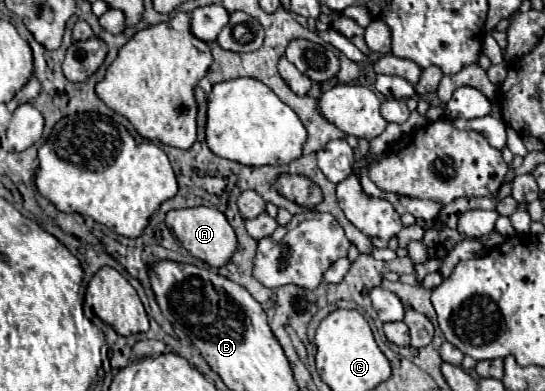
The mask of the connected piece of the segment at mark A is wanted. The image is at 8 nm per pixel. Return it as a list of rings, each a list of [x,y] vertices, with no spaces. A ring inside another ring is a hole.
[[[190,207],[190,209],[176,209],[166,213],[166,225],[172,229],[176,239],[182,243],[182,247],[196,259],[212,265],[222,267],[230,261],[230,257],[236,251],[236,233],[226,221],[226,217],[218,209],[210,207]]]

